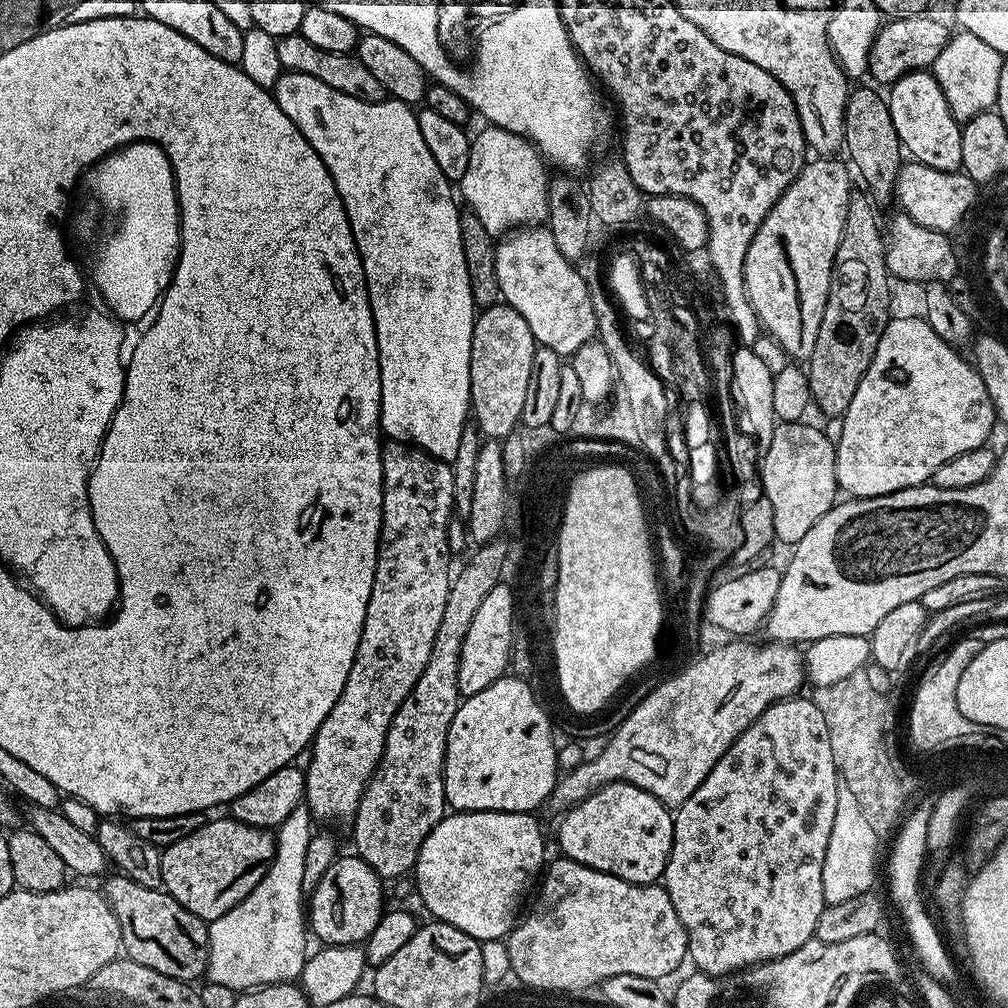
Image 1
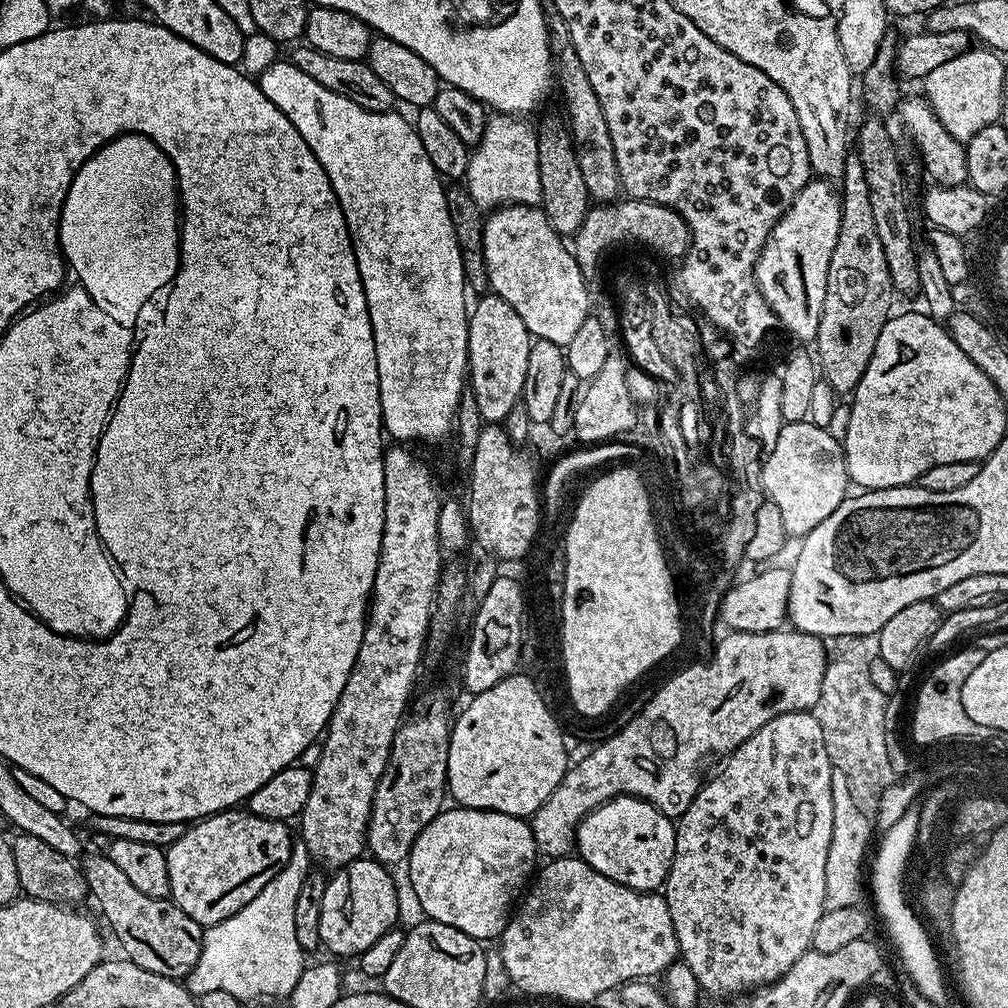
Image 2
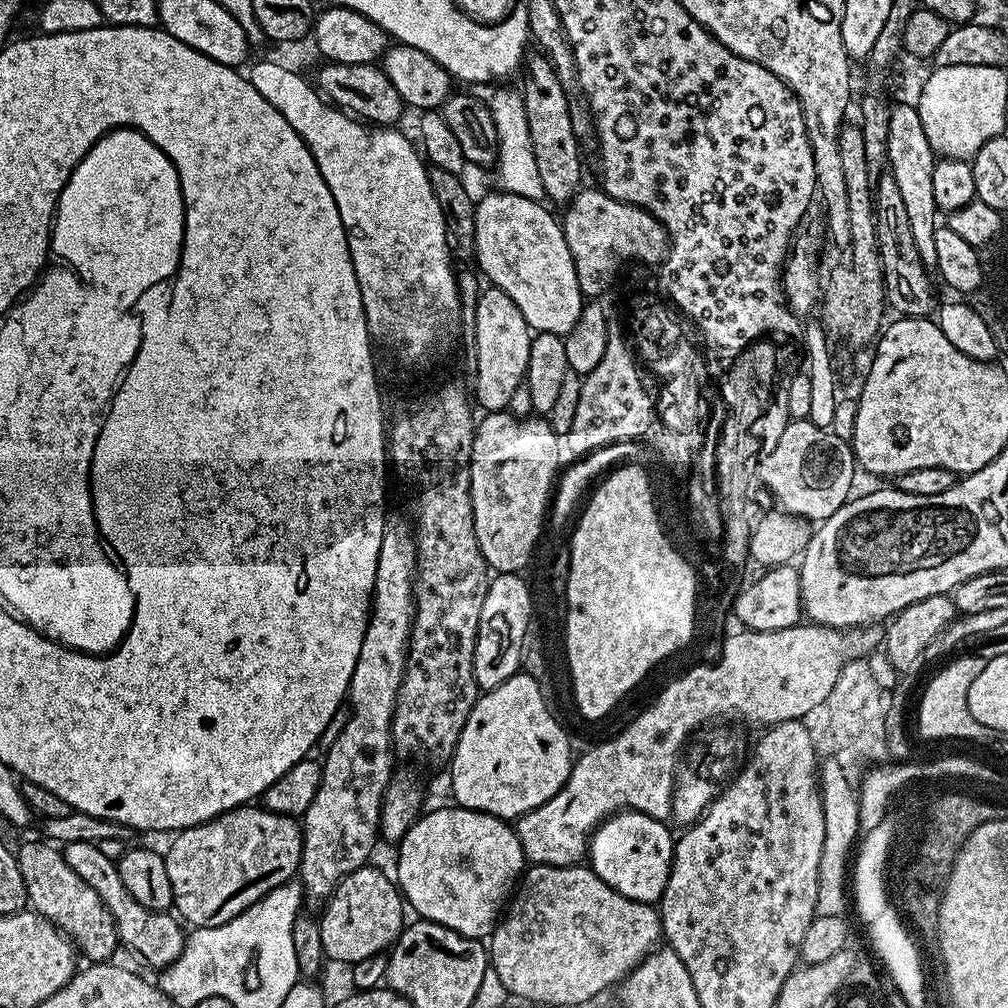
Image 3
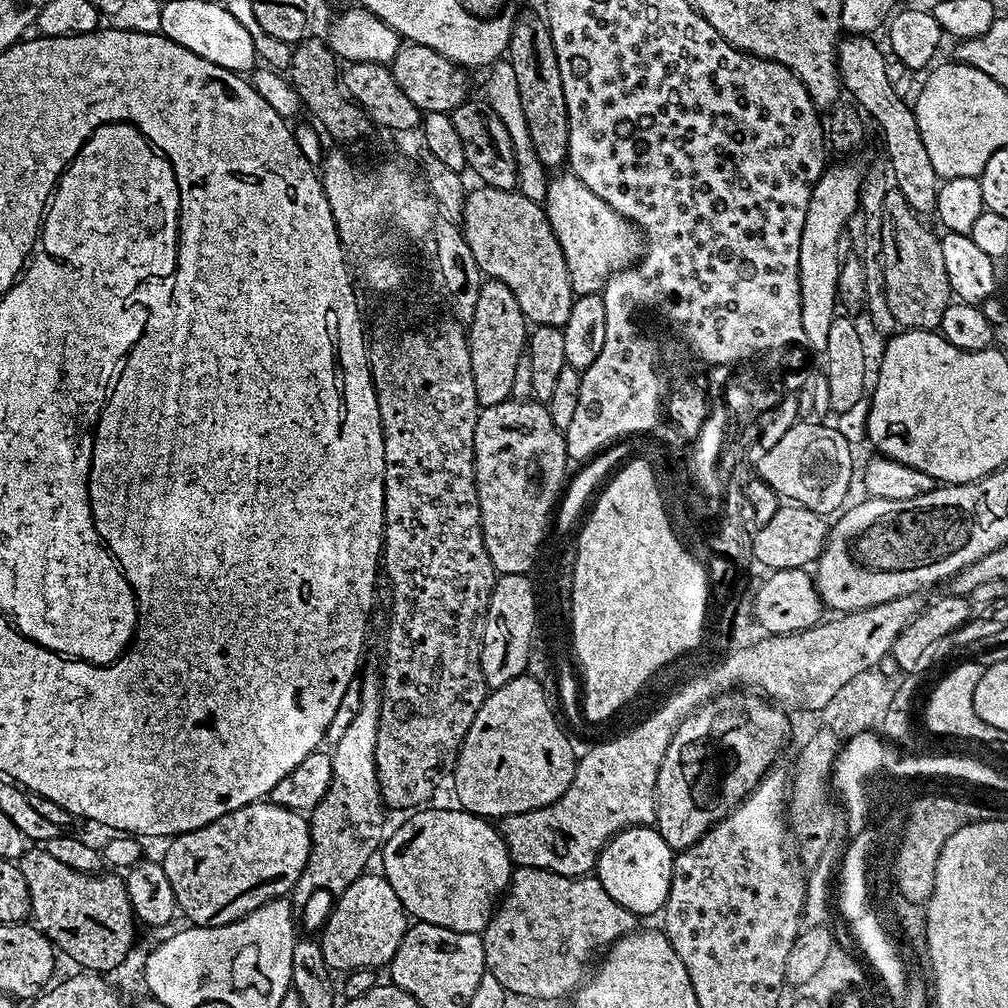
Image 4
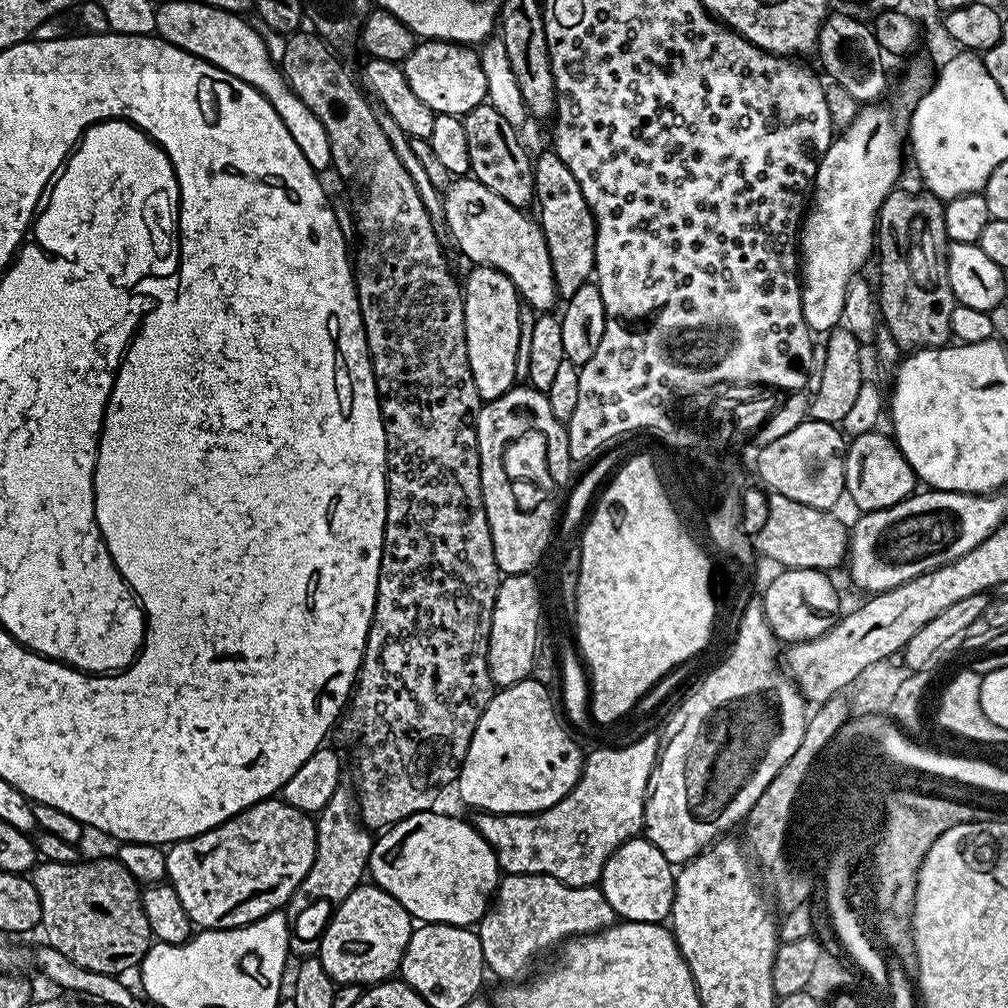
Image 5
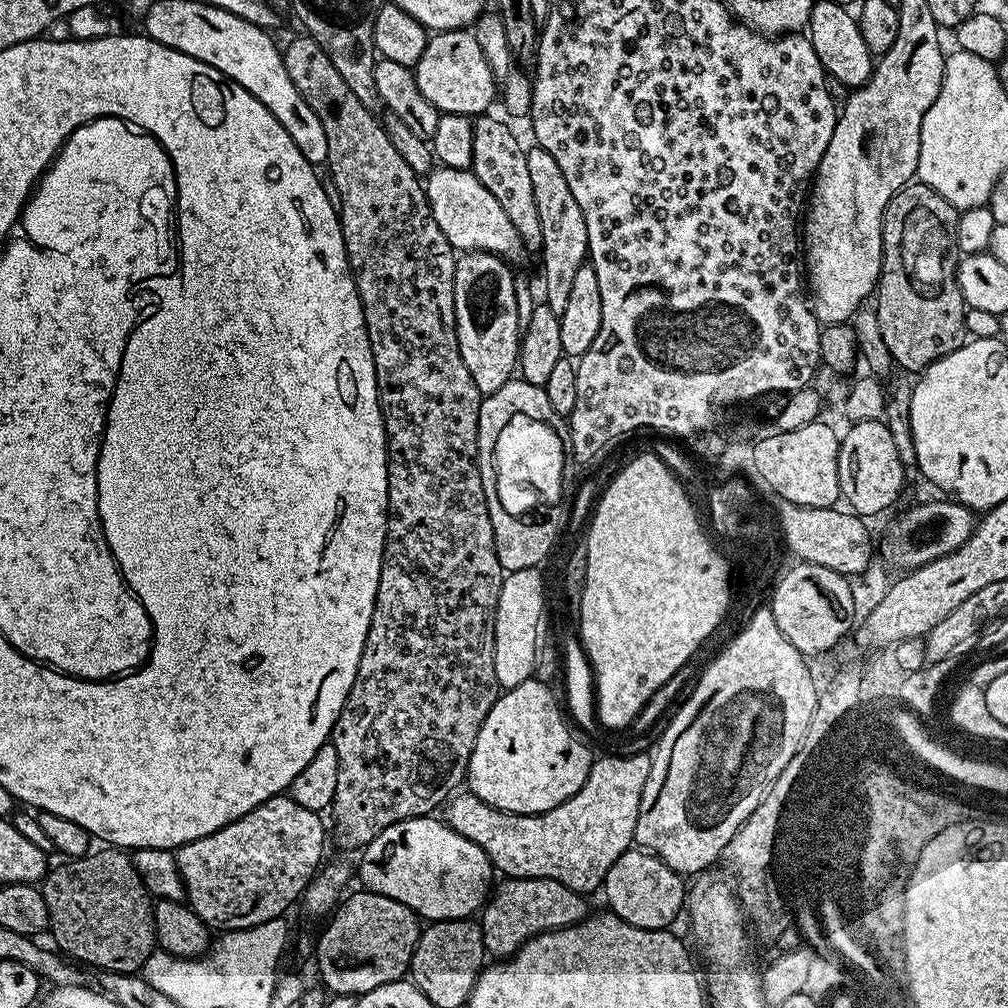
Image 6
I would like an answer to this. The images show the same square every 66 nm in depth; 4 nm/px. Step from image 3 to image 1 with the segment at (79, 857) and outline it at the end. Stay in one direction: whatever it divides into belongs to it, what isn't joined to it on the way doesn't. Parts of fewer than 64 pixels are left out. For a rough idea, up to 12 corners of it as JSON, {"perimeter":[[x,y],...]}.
{"perimeter":[[109,875],[127,959],[180,981],[207,973],[208,924],[169,892]]}

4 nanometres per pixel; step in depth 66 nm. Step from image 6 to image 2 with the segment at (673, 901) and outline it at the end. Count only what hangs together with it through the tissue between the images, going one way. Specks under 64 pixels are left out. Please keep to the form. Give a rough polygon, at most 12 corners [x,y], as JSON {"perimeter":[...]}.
{"perimeter":[[615,796],[580,819],[574,848],[606,878],[663,889],[676,826]]}

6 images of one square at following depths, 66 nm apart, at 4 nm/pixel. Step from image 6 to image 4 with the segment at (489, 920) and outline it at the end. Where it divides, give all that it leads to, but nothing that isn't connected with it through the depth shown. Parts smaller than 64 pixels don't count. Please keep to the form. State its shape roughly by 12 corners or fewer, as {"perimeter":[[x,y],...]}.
{"perimeter":[[516,868],[482,933],[513,997],[575,993],[633,931],[595,875]]}

